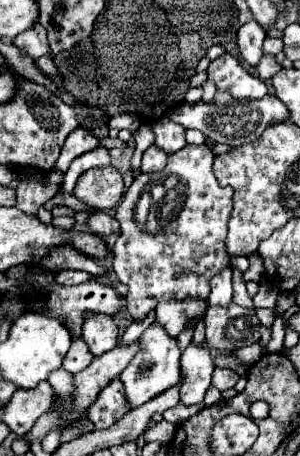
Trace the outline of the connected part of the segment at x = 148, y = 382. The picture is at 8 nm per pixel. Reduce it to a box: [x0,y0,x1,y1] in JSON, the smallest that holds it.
[119,323,181,409]

